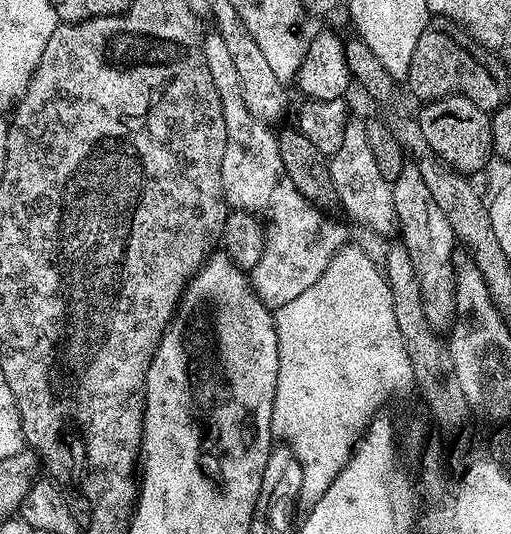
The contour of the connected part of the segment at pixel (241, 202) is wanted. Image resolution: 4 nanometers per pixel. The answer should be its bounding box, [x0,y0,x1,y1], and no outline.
[203,30,345,310]

